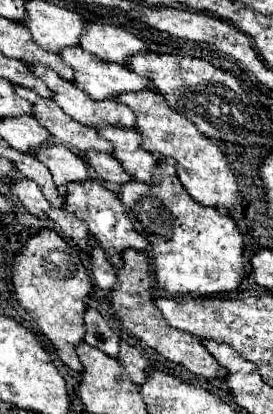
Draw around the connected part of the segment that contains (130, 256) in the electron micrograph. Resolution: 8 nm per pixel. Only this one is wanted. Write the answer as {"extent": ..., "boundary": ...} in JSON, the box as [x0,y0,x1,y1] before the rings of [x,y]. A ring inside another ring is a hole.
{"extent":[109,250,227,378],"boundary":[[[125,250],[125,254],[121,258],[123,258],[125,266],[121,270],[117,270],[119,284],[109,294],[109,298],[111,298],[113,308],[117,310],[117,316],[121,318],[123,326],[129,332],[133,332],[135,338],[139,338],[141,342],[145,342],[147,346],[151,346],[153,350],[163,354],[167,360],[185,366],[189,372],[193,372],[197,376],[205,376],[205,378],[225,378],[225,374],[227,374],[225,368],[219,366],[219,362],[209,354],[209,350],[203,346],[203,342],[197,336],[177,330],[165,322],[161,310],[155,304],[153,268],[151,268],[147,256],[137,250]]]}

